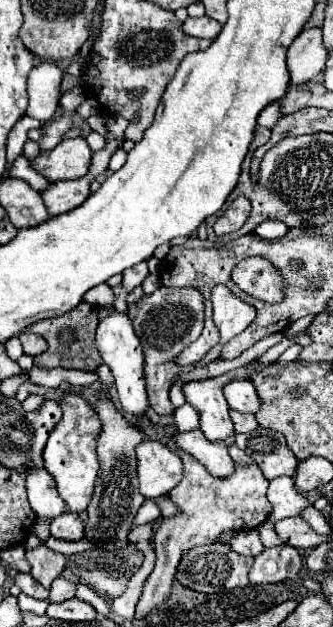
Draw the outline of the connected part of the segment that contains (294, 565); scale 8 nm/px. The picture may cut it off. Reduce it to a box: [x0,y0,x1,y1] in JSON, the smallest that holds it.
[249,544,301,584]

